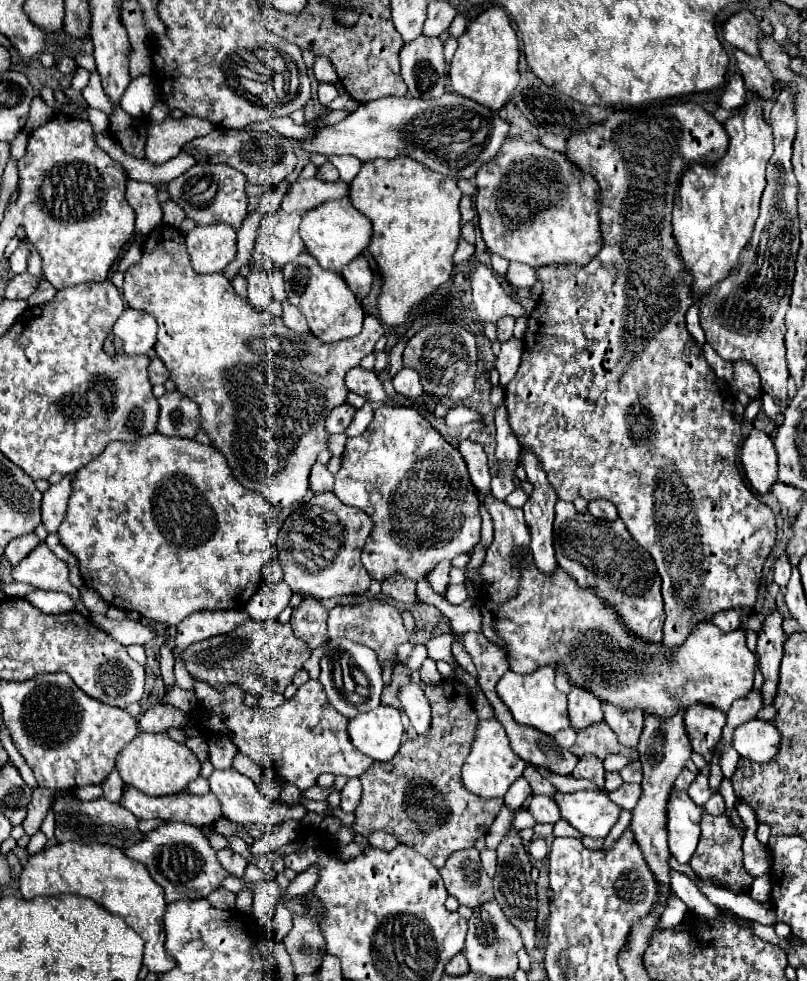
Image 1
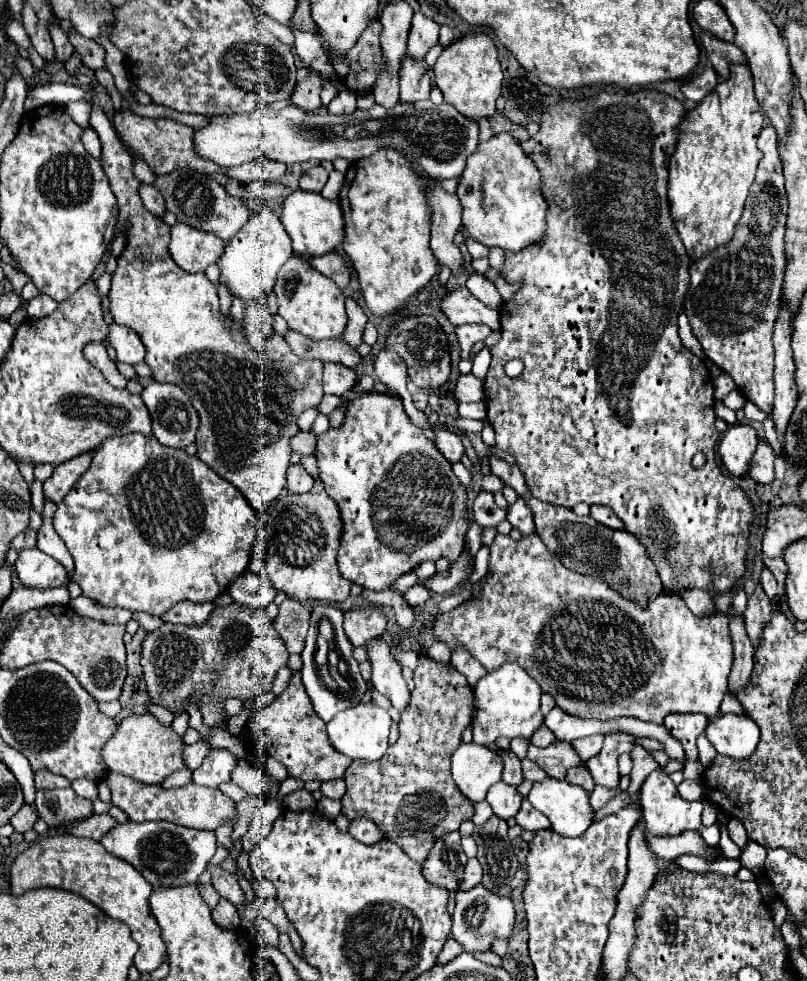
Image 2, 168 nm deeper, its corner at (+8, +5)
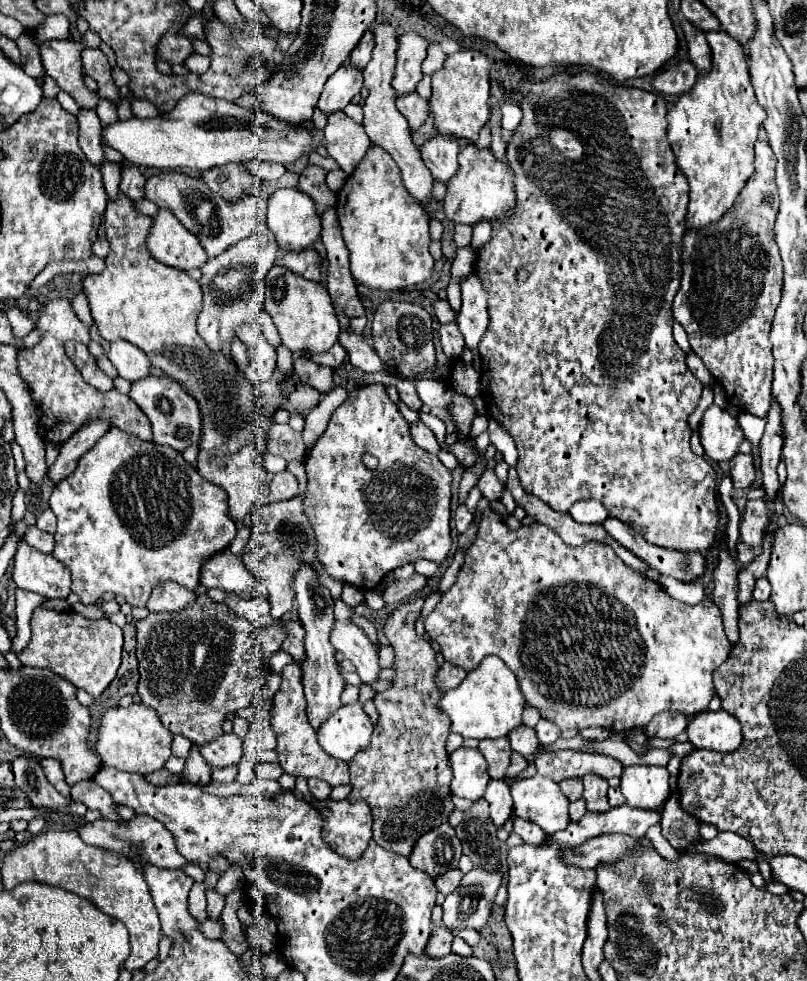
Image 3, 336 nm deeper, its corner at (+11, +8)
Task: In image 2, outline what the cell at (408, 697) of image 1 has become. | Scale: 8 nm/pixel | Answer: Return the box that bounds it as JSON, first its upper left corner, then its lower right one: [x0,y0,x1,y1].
[366,639,410,711]

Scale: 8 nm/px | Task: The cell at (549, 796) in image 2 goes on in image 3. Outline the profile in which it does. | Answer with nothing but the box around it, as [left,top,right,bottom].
[511,774,571,834]

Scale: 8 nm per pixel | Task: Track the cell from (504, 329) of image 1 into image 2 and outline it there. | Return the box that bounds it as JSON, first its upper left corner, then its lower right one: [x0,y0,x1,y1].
[456,325,490,359]

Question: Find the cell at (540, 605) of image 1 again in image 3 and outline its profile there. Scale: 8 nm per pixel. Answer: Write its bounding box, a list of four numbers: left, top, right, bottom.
[425,510,731,732]

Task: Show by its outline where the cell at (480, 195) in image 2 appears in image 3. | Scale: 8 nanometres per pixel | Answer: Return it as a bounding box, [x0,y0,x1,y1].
[443,144,517,226]

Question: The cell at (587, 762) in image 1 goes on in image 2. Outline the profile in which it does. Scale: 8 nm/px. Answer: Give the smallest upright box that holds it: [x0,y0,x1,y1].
[566,765,594,791]

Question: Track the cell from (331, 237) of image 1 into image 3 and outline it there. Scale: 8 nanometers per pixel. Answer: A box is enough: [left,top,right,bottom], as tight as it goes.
[267,188,321,252]

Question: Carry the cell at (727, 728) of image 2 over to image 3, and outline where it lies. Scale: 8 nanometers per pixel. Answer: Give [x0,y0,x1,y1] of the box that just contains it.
[687,710,743,752]

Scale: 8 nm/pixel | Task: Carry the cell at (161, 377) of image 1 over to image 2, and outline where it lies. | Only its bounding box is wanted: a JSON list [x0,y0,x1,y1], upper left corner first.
[84,343,128,389]

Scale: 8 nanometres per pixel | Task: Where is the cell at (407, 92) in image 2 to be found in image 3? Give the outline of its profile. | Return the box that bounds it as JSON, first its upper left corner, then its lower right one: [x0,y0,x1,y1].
[397,92,427,132]

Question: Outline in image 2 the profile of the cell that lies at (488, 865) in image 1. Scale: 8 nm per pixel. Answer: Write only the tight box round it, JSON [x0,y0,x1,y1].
[458,859,482,891]

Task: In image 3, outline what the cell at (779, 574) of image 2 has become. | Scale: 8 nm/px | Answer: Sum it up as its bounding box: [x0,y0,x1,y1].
[737,542,761,566]

